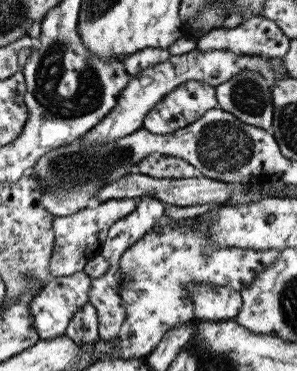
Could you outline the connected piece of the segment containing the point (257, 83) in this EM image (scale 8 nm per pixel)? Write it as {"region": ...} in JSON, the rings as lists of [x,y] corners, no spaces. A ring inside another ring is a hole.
{"region":[[[242,71],[229,81],[215,86],[218,107],[232,113],[247,125],[270,130],[273,123],[273,100],[271,84],[274,80],[265,79],[258,71]]]}

